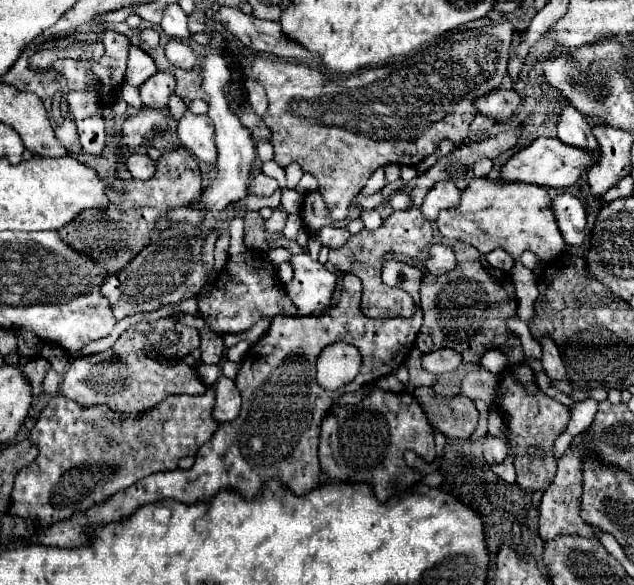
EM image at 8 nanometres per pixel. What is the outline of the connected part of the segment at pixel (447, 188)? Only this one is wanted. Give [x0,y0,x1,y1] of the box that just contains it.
[423,181,461,221]

